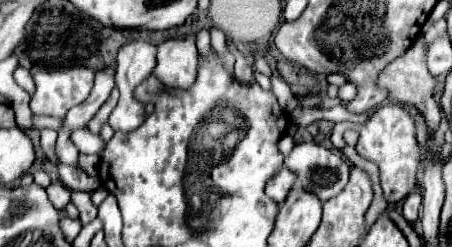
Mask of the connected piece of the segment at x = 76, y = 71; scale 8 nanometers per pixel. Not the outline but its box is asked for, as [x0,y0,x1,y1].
[30,68,94,118]

